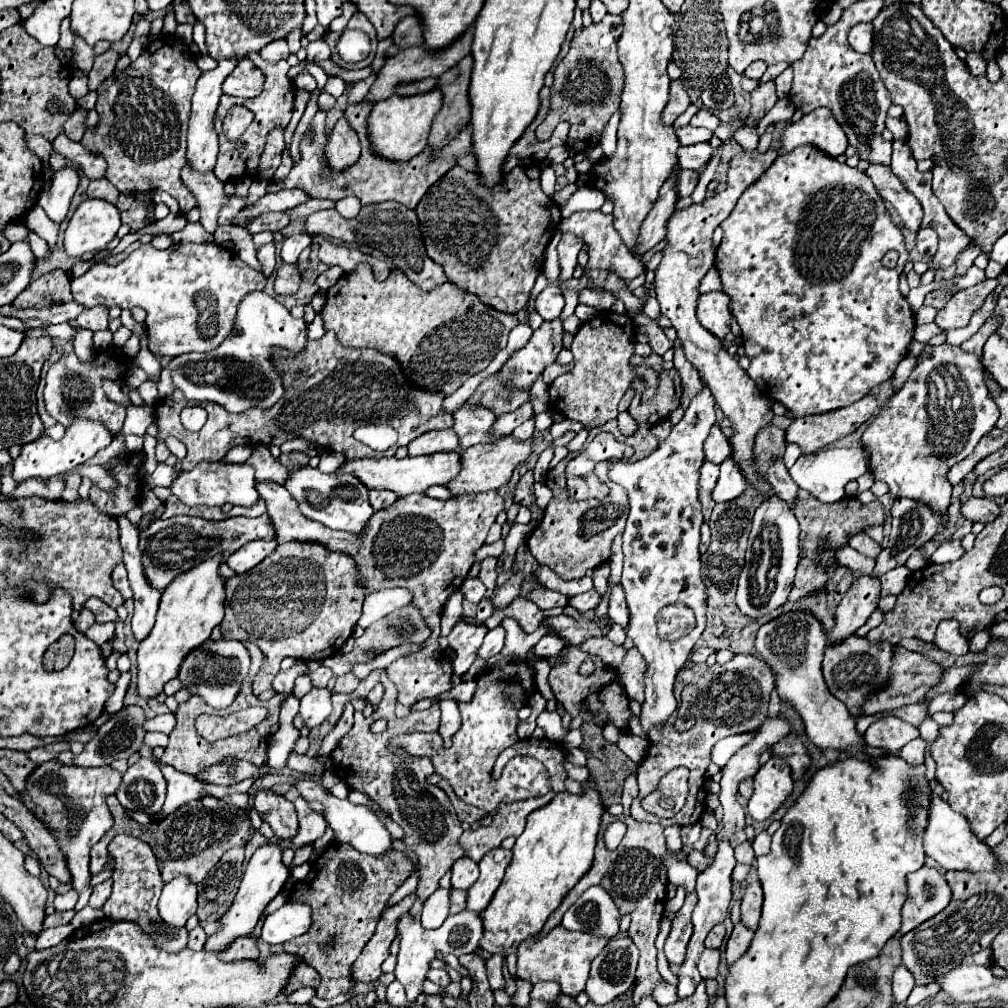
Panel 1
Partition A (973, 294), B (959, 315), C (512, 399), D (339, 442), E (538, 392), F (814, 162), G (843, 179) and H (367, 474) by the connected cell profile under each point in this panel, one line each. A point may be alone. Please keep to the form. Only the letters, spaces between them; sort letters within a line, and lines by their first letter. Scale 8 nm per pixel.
A B
C
D
E
F G
H

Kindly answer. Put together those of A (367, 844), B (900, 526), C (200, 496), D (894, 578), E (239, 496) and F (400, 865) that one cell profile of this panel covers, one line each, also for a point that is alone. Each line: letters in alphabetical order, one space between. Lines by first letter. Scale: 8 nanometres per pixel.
A
B
C E
D
F

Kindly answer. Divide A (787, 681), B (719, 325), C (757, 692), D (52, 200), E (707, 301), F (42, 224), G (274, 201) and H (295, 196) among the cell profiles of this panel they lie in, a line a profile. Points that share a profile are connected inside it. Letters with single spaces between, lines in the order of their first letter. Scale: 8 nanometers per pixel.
A
B E
C
D
F
G H

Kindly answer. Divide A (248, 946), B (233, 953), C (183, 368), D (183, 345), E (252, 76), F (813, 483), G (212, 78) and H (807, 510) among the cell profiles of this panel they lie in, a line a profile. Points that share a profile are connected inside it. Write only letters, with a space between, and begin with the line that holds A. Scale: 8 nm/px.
A B
C
D
E
F
G
H

